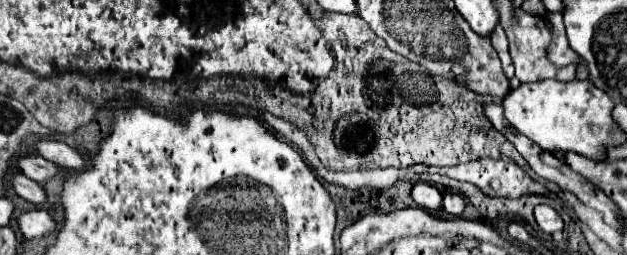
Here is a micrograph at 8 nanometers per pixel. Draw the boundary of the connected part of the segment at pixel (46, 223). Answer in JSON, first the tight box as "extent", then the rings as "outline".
{"extent":[19,209,57,239],"outline":[[[35,209],[35,211],[27,211],[19,217],[19,227],[27,239],[37,239],[37,237],[43,237],[47,233],[53,233],[57,223],[47,211]]]}

